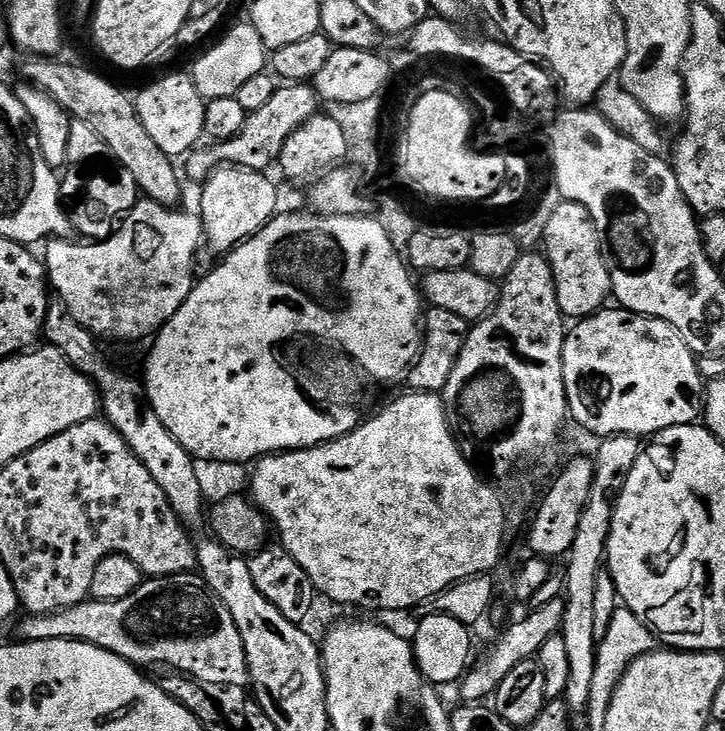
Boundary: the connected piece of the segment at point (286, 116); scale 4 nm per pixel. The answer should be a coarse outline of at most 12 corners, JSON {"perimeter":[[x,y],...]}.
{"perimeter":[[281,86],[248,113],[234,138],[186,157],[189,178],[207,181],[237,164],[267,173],[286,138],[317,115],[316,90]]}

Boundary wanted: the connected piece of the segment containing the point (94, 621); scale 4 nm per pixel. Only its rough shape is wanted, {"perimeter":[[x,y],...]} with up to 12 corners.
{"perimeter":[[198,574],[28,614],[144,670],[249,683],[242,634]]}

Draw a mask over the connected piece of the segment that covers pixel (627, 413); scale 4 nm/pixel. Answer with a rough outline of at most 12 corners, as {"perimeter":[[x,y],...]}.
{"perimeter":[[608,306],[564,337],[596,438],[695,424],[706,381],[666,322]]}

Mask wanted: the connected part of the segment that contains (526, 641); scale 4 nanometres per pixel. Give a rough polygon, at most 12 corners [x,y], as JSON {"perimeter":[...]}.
{"perimeter":[[564,600],[528,610],[473,663],[458,689],[468,704],[495,693],[564,622]]}

